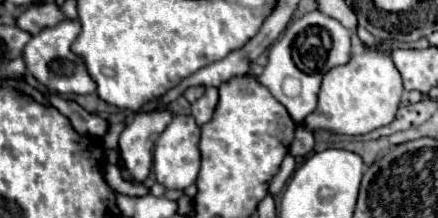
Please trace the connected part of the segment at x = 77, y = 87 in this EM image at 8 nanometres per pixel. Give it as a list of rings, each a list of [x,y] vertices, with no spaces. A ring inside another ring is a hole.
[[[61,21],[55,27],[43,29],[39,35],[35,35],[23,49],[23,59],[27,65],[27,71],[49,91],[57,93],[95,93],[95,83],[91,77],[87,77],[87,71],[83,69],[83,61],[71,53],[71,43],[79,35],[79,23],[77,21]]]

